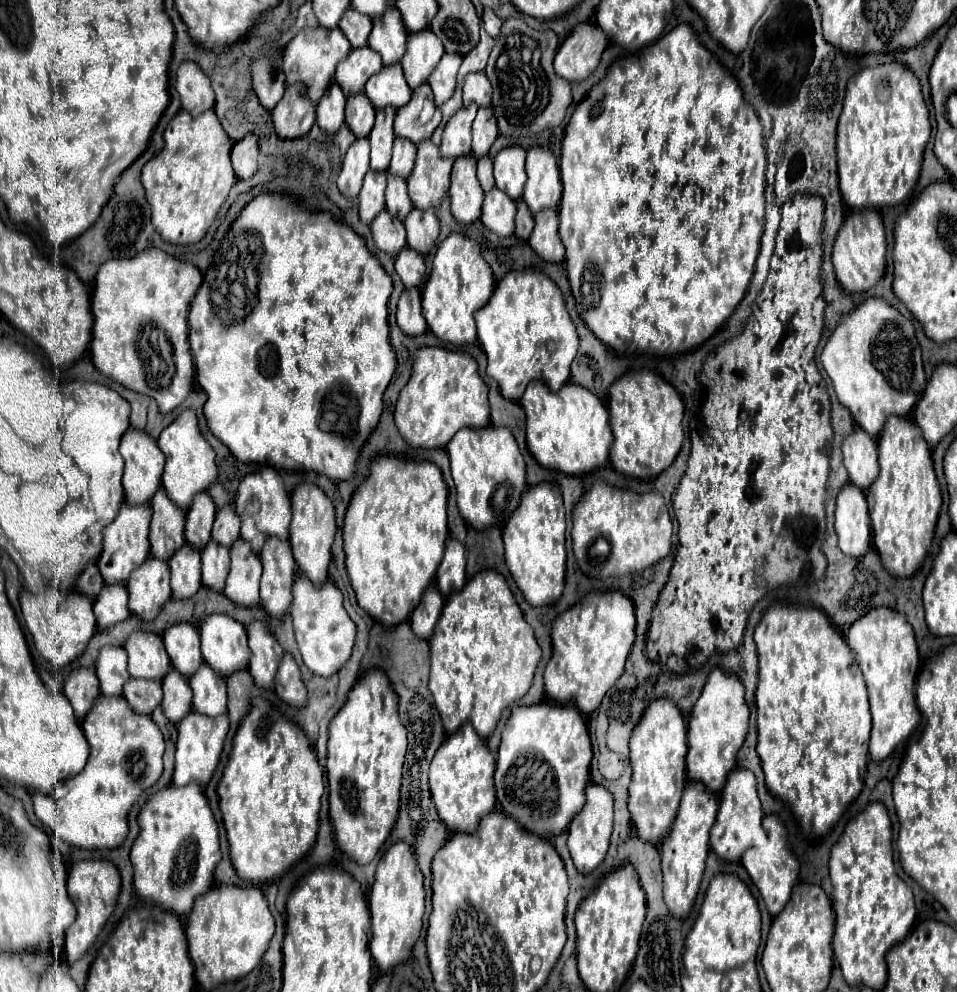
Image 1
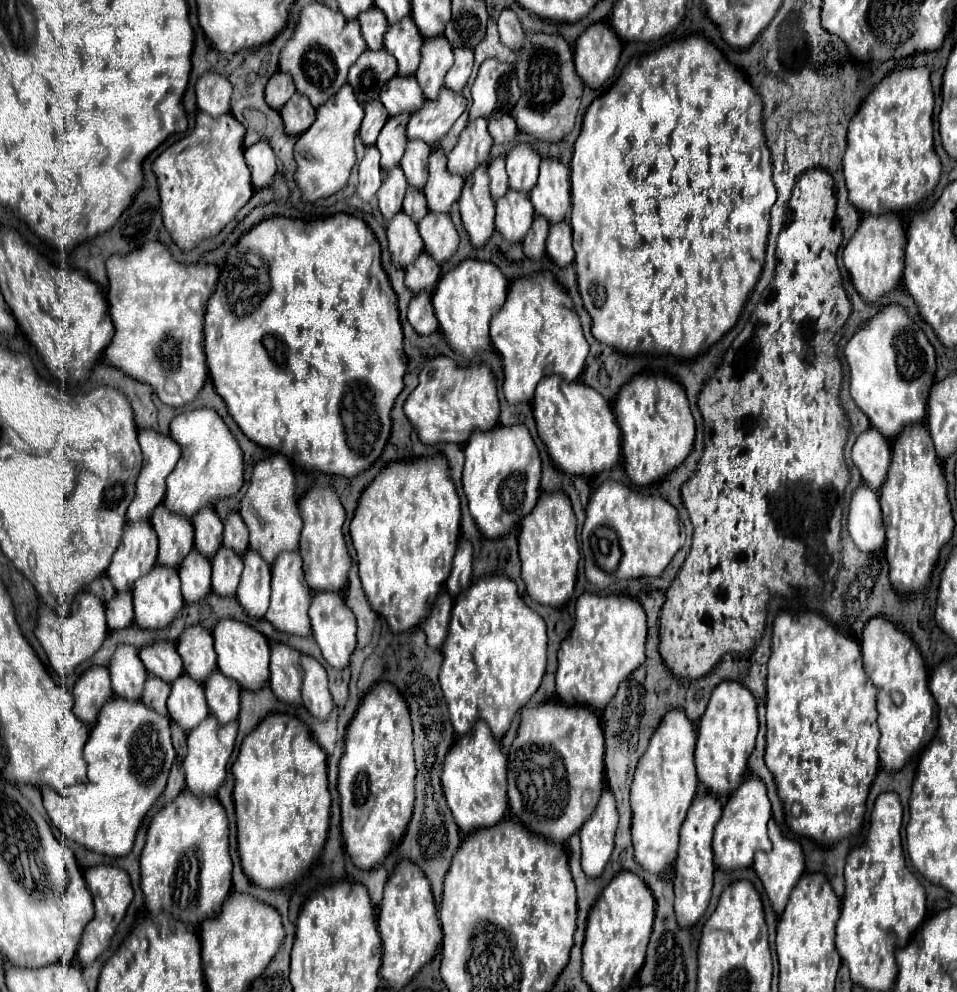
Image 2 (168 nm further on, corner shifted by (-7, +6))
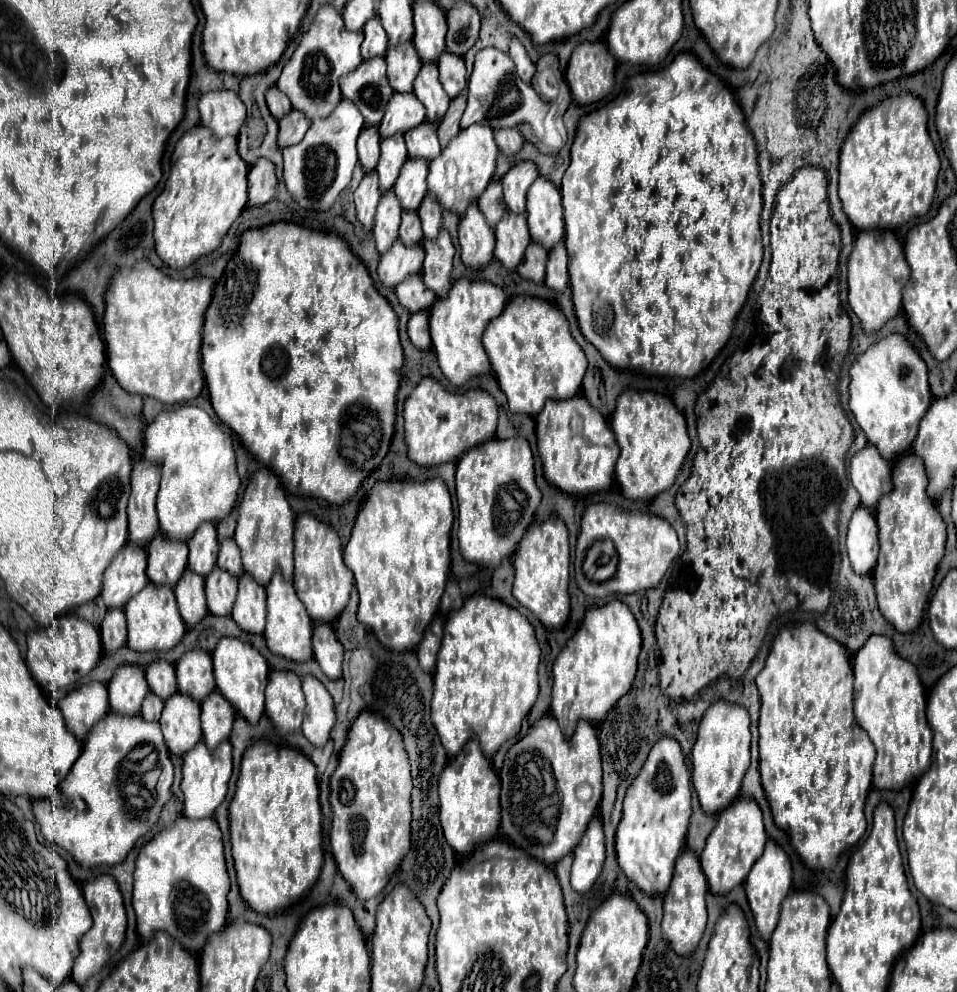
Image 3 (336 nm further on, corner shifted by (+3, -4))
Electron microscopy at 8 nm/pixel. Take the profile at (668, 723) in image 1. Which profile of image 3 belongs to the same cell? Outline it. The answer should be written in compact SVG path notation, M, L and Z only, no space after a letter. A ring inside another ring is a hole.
M659 738L645 766L625 792L623 818L617 828L617 862L625 876L645 894L665 894L669 888L675 858L681 852L691 816L691 774L677 740Z

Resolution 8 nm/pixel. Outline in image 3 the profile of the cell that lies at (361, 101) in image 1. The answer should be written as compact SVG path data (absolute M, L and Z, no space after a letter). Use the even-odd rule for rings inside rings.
M365 126L357 138L357 154L365 172L375 170L379 158L379 130L377 126Z

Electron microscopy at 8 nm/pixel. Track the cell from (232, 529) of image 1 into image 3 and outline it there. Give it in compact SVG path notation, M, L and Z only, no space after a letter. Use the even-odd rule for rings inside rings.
M227 538L219 544L219 560L217 560L217 566L221 570L227 570L231 572L233 576L241 576L243 574L243 566L241 566L241 554L239 554L239 548L235 544L235 540Z

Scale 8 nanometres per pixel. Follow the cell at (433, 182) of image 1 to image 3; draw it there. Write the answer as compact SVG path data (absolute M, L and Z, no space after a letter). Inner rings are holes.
M427 194L417 212L419 212L419 218L423 222L425 238L435 238L439 228L441 228L441 206L439 206L439 202L431 194Z

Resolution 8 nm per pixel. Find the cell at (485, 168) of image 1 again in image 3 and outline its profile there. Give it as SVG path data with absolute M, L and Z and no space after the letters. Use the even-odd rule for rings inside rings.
M499 180L489 182L485 192L481 194L481 200L477 200L477 206L485 214L491 228L501 220L501 216L505 212L505 202L503 202L503 192L501 192Z

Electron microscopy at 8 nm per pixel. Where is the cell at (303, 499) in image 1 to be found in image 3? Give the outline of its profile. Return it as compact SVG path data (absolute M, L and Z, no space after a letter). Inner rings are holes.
M303 512L295 520L295 574L293 574L295 590L299 600L305 604L307 614L313 622L335 622L341 610L345 608L351 588L353 574L343 562L343 546L337 532L321 522L317 516Z

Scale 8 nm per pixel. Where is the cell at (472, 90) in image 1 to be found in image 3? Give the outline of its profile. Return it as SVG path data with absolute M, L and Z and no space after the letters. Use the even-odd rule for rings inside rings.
M485 48L475 56L475 66L469 80L467 108L461 118L461 128L469 128L473 124L485 124L491 128L513 128L527 118L527 112L531 114L537 110L543 110L541 98L537 98L537 92L529 84L517 78L513 62L507 54L495 48Z

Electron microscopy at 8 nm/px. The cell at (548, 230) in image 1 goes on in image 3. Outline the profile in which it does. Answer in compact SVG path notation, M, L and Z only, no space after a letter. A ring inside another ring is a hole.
M563 242L555 244L553 250L549 250L549 260L547 260L547 276L545 284L551 290L565 290L569 284L569 274L567 274L567 252Z

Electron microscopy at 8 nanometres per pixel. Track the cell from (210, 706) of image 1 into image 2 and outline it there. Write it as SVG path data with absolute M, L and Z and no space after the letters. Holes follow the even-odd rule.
M215 670L203 684L211 714L219 724L229 724L239 716L239 684Z

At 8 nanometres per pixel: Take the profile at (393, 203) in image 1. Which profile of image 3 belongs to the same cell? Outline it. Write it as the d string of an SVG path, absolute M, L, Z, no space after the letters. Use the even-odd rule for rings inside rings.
M405 210L401 214L401 228L399 228L399 238L403 242L411 242L411 244L419 244L423 240L423 232L421 232L421 220L417 212L409 212Z

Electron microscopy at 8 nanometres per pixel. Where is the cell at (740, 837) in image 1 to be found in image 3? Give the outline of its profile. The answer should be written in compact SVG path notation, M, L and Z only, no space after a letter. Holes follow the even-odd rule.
M739 796L731 806L727 806L719 814L717 826L709 834L707 846L701 852L701 866L707 876L711 892L723 894L729 892L733 886L741 884L747 878L753 862L761 858L765 842L767 842L767 834L763 828L763 814L759 804L749 796Z

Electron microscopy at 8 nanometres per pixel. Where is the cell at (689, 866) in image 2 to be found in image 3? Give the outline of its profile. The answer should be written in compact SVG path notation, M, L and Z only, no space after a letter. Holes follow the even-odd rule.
M685 846L675 862L673 880L671 880L671 886L669 886L669 890L665 894L665 902L663 902L663 922L661 922L665 940L681 956L691 954L703 936L703 930L707 924L705 894L707 894L707 882L705 882L701 864L699 864L699 856L691 848Z

